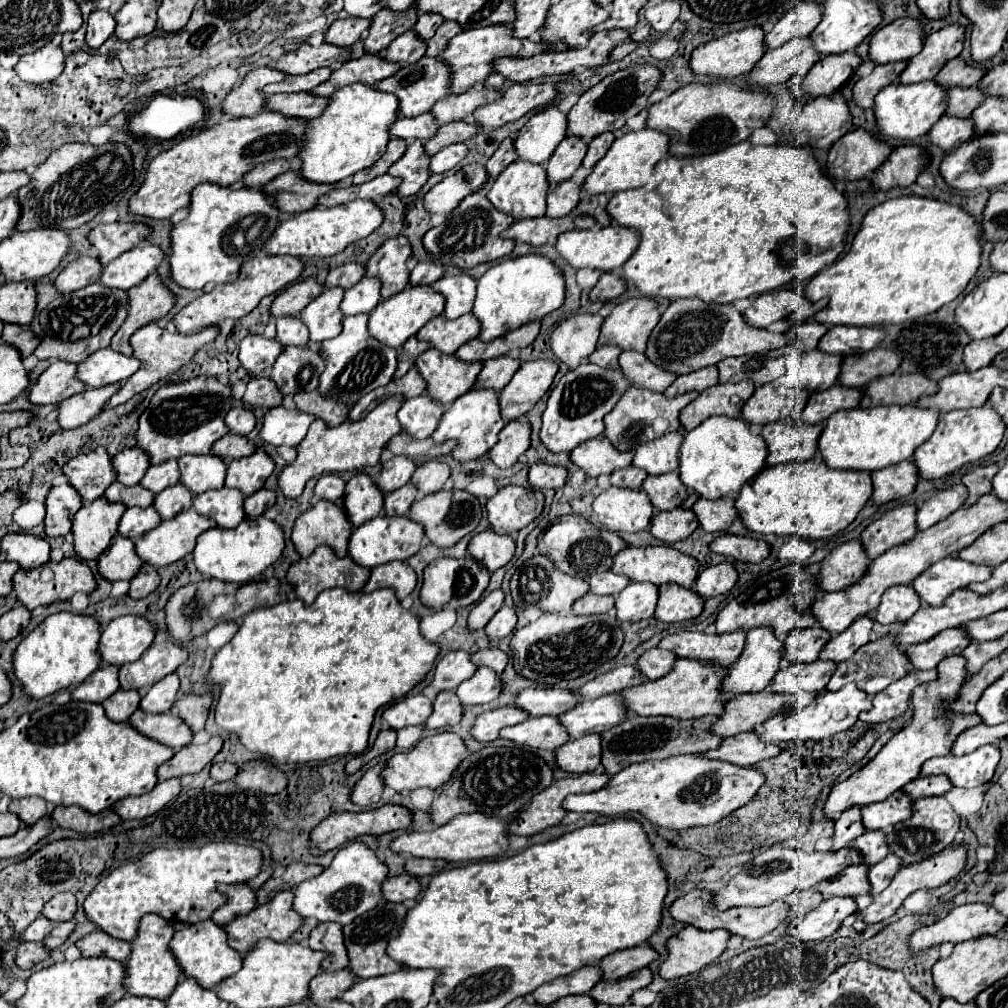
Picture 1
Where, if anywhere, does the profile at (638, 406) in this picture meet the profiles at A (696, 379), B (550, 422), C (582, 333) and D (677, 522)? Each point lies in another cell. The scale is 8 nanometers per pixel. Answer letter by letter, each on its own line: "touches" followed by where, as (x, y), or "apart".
A: touches (680, 394)
B: touches (611, 409)
C: apart
D: apart

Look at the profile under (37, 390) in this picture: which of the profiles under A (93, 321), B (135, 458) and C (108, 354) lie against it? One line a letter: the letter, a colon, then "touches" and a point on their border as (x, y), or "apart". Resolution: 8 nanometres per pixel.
A: touches (64, 360)
B: apart
C: touches (79, 378)

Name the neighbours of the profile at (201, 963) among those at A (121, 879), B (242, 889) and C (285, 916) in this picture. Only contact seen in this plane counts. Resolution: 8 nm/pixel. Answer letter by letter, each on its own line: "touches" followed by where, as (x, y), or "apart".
A: touches (198, 921)
B: touches (216, 922)
C: touches (229, 943)

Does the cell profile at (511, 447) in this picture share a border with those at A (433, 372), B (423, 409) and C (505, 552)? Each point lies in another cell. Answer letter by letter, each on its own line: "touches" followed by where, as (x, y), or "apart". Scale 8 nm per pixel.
A: apart
B: apart
C: apart

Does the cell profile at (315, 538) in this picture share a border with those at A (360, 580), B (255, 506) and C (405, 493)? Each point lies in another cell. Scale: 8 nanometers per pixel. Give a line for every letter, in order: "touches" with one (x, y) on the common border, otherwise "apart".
A: touches (329, 548)
B: apart
C: apart

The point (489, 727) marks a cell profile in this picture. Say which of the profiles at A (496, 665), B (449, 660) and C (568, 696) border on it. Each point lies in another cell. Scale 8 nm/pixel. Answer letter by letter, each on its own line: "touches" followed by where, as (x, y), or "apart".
A: apart
B: apart
C: touches (522, 709)

